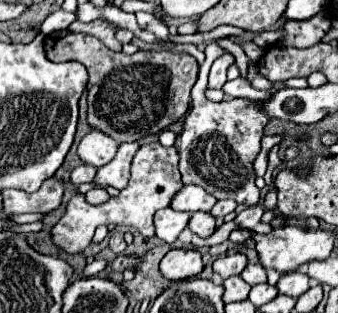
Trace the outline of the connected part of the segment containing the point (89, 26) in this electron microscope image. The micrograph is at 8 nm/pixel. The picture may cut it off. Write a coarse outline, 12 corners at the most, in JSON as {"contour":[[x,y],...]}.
{"contour":[[74,21],[70,31],[90,33],[108,49],[122,51],[116,39],[116,25],[108,21],[80,23]]}

